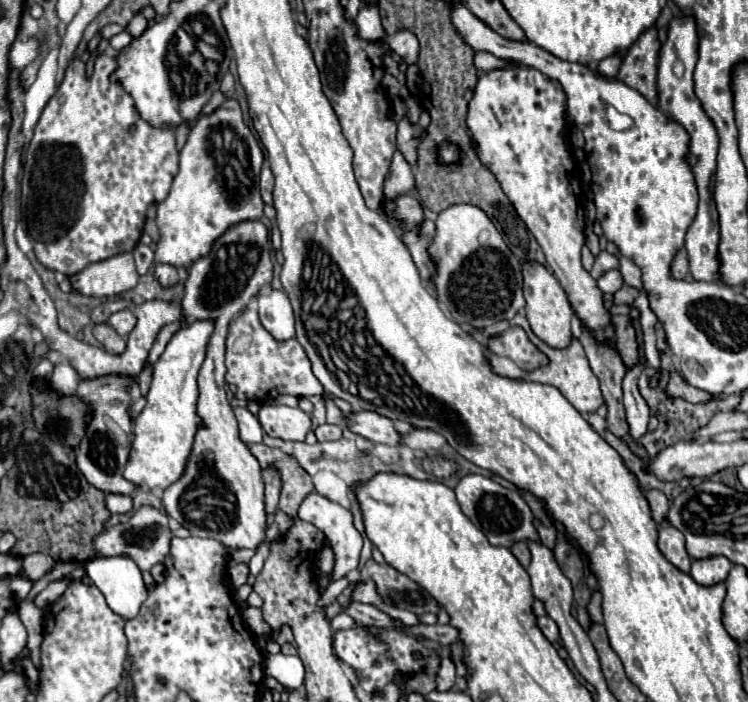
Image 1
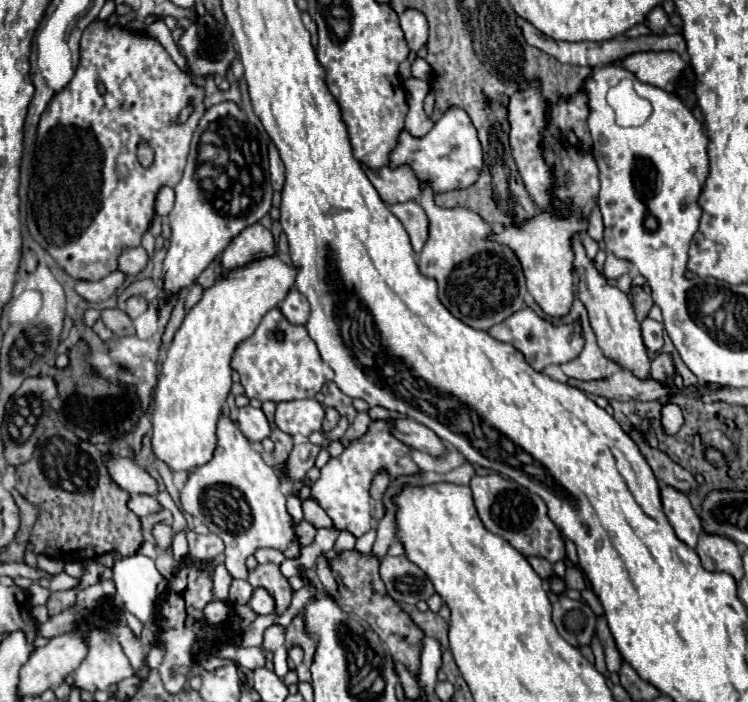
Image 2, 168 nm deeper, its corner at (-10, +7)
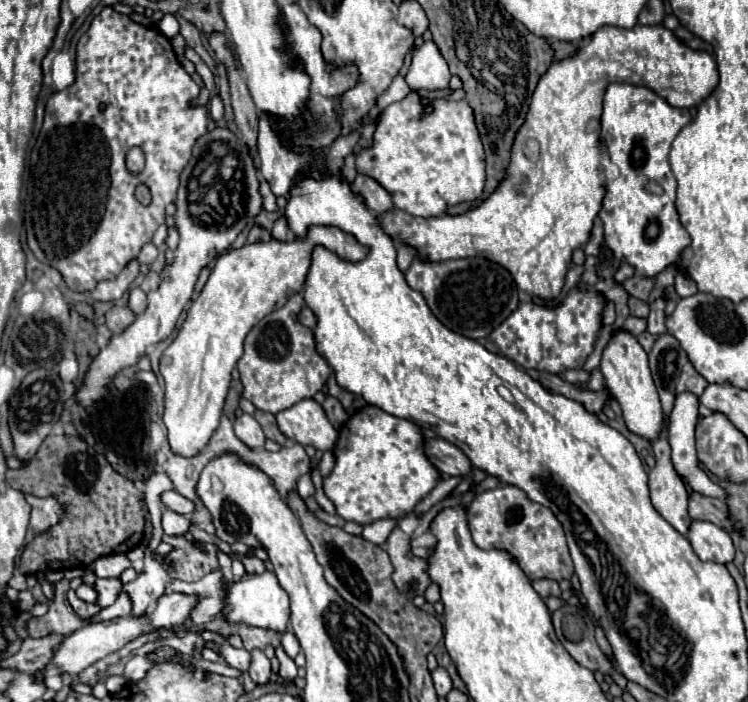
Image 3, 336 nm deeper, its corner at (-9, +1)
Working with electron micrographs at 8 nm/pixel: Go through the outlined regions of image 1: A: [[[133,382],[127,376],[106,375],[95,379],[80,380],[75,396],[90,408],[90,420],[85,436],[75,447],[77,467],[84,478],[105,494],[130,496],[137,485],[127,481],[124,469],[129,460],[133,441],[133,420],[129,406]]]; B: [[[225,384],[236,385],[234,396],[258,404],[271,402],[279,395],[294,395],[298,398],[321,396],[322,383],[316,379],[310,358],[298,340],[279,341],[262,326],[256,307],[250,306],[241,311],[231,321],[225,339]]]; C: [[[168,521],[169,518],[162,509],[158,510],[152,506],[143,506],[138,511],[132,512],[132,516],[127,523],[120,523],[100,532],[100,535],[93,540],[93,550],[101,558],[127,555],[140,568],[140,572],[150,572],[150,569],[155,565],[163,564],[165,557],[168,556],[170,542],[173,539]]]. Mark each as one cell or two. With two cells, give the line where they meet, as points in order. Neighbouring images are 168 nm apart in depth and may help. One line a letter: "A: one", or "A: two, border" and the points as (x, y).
A: one
B: one
C: one

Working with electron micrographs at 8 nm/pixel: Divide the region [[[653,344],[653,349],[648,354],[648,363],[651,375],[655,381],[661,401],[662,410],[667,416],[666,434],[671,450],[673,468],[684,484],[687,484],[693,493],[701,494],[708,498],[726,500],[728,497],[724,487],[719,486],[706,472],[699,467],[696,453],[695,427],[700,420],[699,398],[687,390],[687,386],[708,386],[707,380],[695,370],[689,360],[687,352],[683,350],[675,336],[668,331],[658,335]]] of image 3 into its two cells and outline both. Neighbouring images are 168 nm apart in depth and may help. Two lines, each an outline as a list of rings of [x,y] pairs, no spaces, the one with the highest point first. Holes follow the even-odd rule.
[[[666,331],[658,335],[654,343],[648,354],[649,369],[662,410],[668,416],[677,394],[685,392],[687,386],[708,386],[708,382],[695,370],[675,336]]]
[[[690,391],[681,392],[681,394],[677,394],[674,398],[673,408],[670,410],[666,419],[666,434],[671,450],[673,468],[675,469],[675,472],[677,472],[678,477],[681,478],[681,481],[684,484],[687,484],[693,493],[701,494],[701,496],[706,496],[708,498],[726,500],[728,495],[724,487],[715,483],[713,479],[699,467],[695,438],[695,427],[700,420],[699,409],[699,398]]]

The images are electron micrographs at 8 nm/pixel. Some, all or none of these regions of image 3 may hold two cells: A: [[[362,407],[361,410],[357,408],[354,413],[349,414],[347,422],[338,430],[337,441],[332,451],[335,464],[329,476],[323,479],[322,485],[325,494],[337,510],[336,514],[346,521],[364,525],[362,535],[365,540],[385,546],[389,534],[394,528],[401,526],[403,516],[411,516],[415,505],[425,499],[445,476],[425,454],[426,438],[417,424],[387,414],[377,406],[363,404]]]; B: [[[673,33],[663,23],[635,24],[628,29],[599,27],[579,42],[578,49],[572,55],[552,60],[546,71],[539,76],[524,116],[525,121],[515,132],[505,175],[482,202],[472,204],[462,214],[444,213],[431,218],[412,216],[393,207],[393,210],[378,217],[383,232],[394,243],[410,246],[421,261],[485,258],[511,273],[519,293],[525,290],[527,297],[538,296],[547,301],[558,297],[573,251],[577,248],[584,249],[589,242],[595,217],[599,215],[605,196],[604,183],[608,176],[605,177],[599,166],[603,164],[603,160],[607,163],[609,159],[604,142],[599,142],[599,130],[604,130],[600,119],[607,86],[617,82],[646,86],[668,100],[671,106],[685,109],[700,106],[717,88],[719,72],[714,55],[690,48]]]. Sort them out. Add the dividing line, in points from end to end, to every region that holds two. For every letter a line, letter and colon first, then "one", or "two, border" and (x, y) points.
A: two, border (401, 521), (395, 517), (382, 517), (364, 525)
B: one

